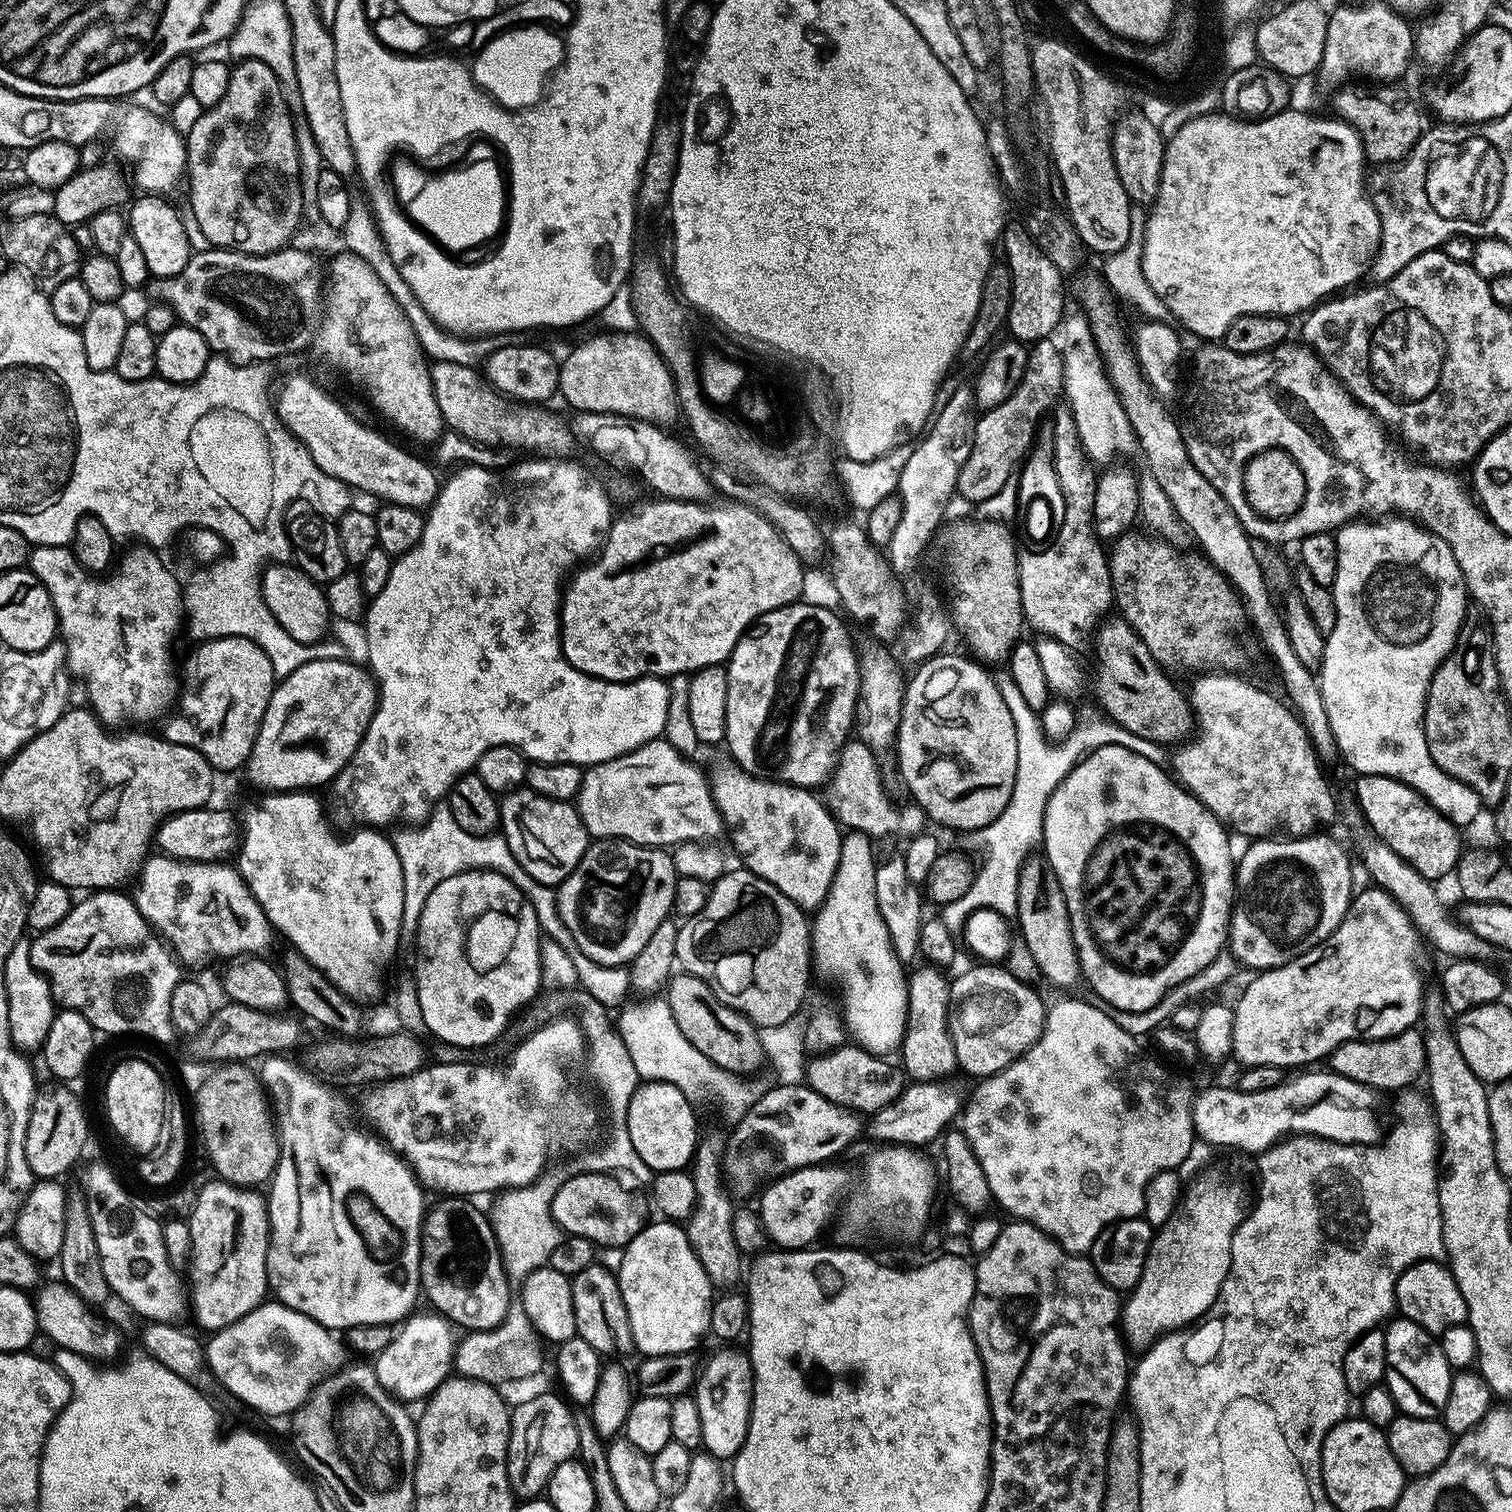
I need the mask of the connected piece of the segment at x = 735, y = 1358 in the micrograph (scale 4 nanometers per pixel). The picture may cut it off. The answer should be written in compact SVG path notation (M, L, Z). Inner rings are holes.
M736 1352L726 1353L720 1364L720 1373L717 1376L701 1375L696 1381L694 1395L698 1402L698 1414L702 1414L702 1438L706 1452L720 1462L735 1457L746 1442L748 1419L752 1413L751 1359Z

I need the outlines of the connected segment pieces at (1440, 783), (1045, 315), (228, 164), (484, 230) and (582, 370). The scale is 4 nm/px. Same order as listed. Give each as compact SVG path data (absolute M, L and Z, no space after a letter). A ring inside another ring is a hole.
M1388 518L1383 522L1349 522L1335 533L1336 549L1338 550L1338 574L1332 583L1332 597L1336 607L1336 621L1334 630L1324 641L1324 661L1320 664L1318 679L1322 702L1326 706L1326 718L1330 718L1330 730L1336 739L1337 753L1353 768L1353 773L1366 776L1389 776L1395 780L1401 780L1408 784L1416 792L1421 792L1446 817L1457 829L1464 830L1467 824L1472 824L1480 816L1482 805L1478 794L1470 790L1462 782L1458 782L1450 774L1446 774L1430 758L1430 750L1424 741L1424 700L1428 697L1428 687L1432 681L1432 675L1438 670L1438 666L1452 653L1456 646L1456 639L1460 636L1461 628L1465 627L1464 611L1470 605L1468 589L1464 587L1464 575L1454 562L1454 554L1442 538L1438 538L1433 532L1427 532L1425 528L1407 518Z
M1009 219L1005 223L1002 233L1003 244L1005 256L1003 256L1003 259L1006 261L1012 275L1012 305L1008 311L1007 331L1012 331L1009 333L1021 342L1047 340L1066 315L1066 309L1064 309L1064 292L1066 296L1065 277L1058 266L1036 245L1034 238L1027 232L1025 225L1019 219L1018 221Z
M242 60L232 68L230 86L226 94L222 94L222 102L213 108L204 110L198 122L186 135L186 184L188 180L188 196L192 199L192 216L200 227L200 232L209 240L212 248L222 248L234 252L244 252L248 256L269 256L271 252L278 252L289 243L288 240L296 232L296 227L302 223L303 202L299 178L298 146L296 145L296 124L294 113L288 108L287 100L283 97L282 87L274 71L260 61Z
M481 162L470 166L465 163L461 168L452 168L441 176L433 175L426 182L419 195L410 202L406 215L417 228L428 233L441 248L452 254L464 252L484 244L492 235L501 231L506 220L506 176L497 162Z
M599 332L600 334L578 345L561 361L559 393L576 412L602 413L604 415L625 416L661 426L672 426L680 416L680 403L674 390L674 382L664 359L656 353L656 348L648 338L638 332Z

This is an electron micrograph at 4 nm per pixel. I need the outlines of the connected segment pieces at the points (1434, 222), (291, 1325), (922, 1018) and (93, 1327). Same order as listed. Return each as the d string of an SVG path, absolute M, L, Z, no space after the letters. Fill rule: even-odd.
M1466 124L1439 125L1421 135L1412 151L1391 170L1376 170L1366 180L1366 188L1376 213L1380 216L1380 246L1370 265L1371 275L1389 278L1398 274L1412 259L1424 252L1439 249L1441 238L1474 233L1474 214L1462 212L1454 226L1442 226L1442 172L1460 172L1460 138Z
M265 1302L258 1305L254 1310L250 1310L250 1314L246 1314L242 1318L238 1318L238 1322L234 1322L230 1326L213 1331L211 1333L212 1341L207 1341L206 1351L208 1353L208 1368L216 1375L217 1383L221 1389L225 1388L232 1396L237 1396L244 1404L249 1404L256 1412L265 1412L268 1416L284 1416L296 1411L308 1401L308 1395L315 1390L320 1383L323 1382L333 1372L339 1372L345 1367L344 1352L346 1353L346 1345L339 1335L333 1329L324 1328L318 1322L314 1322L314 1318L306 1318L306 1314L298 1314L298 1310L290 1310L286 1305L279 1302Z
M935 966L923 967L917 967L917 972L908 976L908 1026L904 1029L902 1068L909 1081L930 1084L957 1075L958 1065L952 1035L948 1033L949 977L944 977L945 973Z
M63 1282L41 1283L34 1292L36 1326L52 1339L57 1349L65 1348L93 1362L112 1362L120 1352L120 1340L95 1316L93 1309L72 1288Z

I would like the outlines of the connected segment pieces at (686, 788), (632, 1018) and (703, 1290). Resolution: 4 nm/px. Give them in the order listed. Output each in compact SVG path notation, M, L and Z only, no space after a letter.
M657 738L646 742L642 747L634 749L633 752L626 753L625 756L619 756L613 760L607 760L601 764L594 764L583 769L584 777L580 783L580 789L574 801L574 807L580 820L586 826L589 837L599 838L602 840L629 840L631 844L645 844L647 848L667 849L669 846L684 844L687 840L699 840L703 838L716 838L712 836L721 835L722 821L720 812L716 808L716 804L712 801L712 790L710 780L707 775L700 773L700 768L689 757L683 756L674 746L670 746L670 742L663 738Z
M654 998L640 1003L644 1004L637 1008L625 1007L619 1013L618 1031L626 1042L626 1050L630 1050L630 1058L634 1058L634 1066L641 1081L678 1086L678 1090L682 1090L682 1094L686 1094L686 1098L697 1109L713 1108L728 1126L739 1124L756 1103L762 1088L751 1084L748 1081L751 1079L743 1075L719 1068L714 1062L710 1062L710 1058L706 1058L706 1054L702 1054L702 1050L694 1050L694 1046L686 1042L686 1034L678 1030L678 1022L674 1022L674 1014L670 1014L667 999Z
M663 1218L645 1224L643 1230L624 1248L624 1257L618 1269L620 1293L624 1303L622 1311L628 1315L635 1351L649 1356L665 1356L691 1352L696 1343L710 1332L710 1310L714 1299L714 1285L702 1270L702 1262L694 1254L687 1231L679 1223Z

